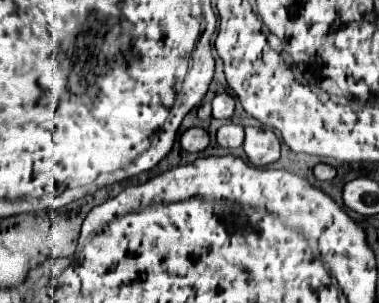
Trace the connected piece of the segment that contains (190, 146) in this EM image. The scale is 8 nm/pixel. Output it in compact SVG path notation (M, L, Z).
M191 127L181 135L181 147L189 153L199 153L209 145L209 133L201 127Z

